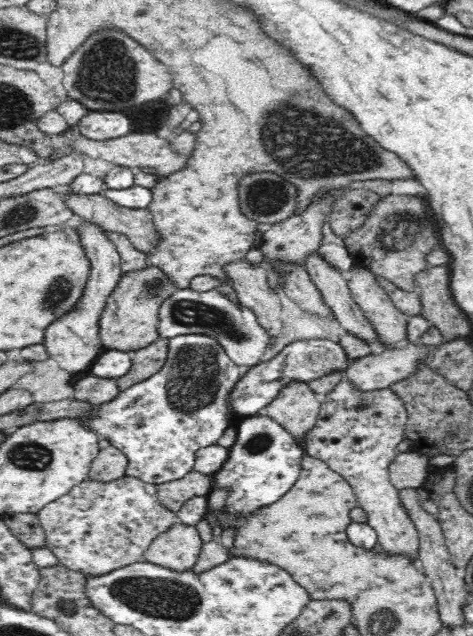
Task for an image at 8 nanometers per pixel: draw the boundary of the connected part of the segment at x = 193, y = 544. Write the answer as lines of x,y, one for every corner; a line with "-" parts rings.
183,522
173,523
167,532
160,534
151,543
144,562
183,572
195,567
203,544
195,526

